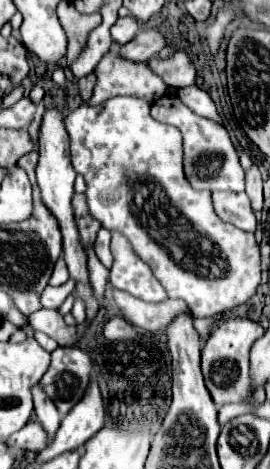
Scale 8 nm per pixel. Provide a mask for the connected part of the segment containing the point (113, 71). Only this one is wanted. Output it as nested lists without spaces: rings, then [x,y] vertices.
[[[118,46],[110,48],[110,54],[102,58],[94,74],[98,82],[94,88],[94,96],[88,102],[92,106],[120,94],[138,96],[152,104],[168,90],[164,80],[158,74],[154,74],[146,66],[146,62],[128,62],[126,58],[120,58]]]

